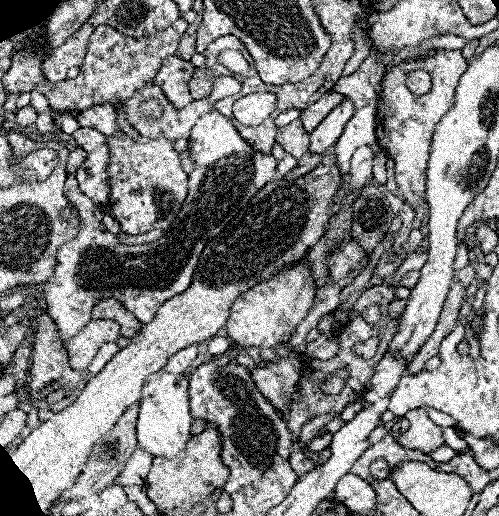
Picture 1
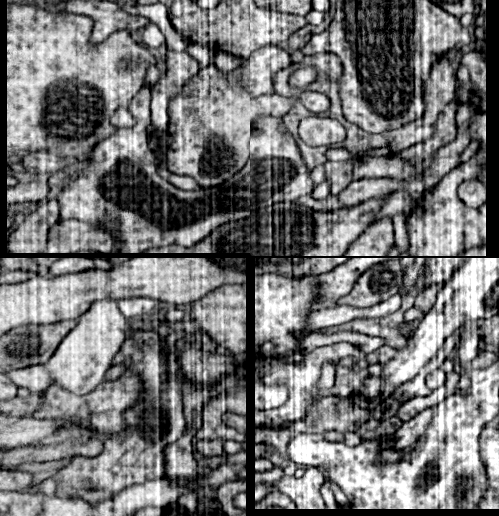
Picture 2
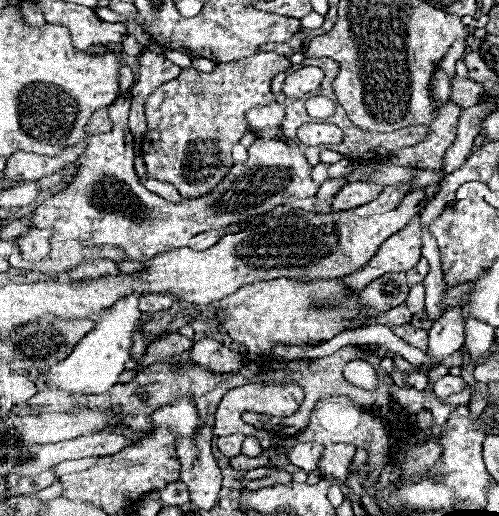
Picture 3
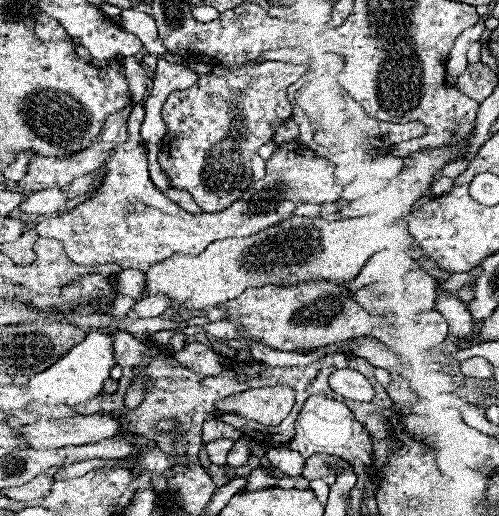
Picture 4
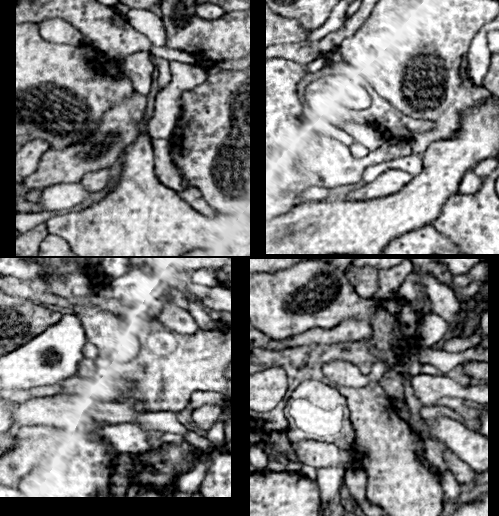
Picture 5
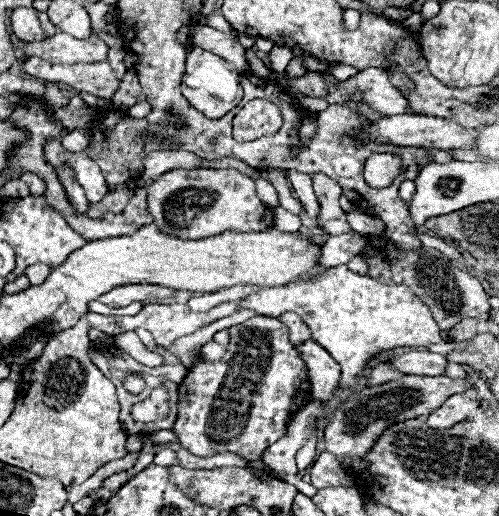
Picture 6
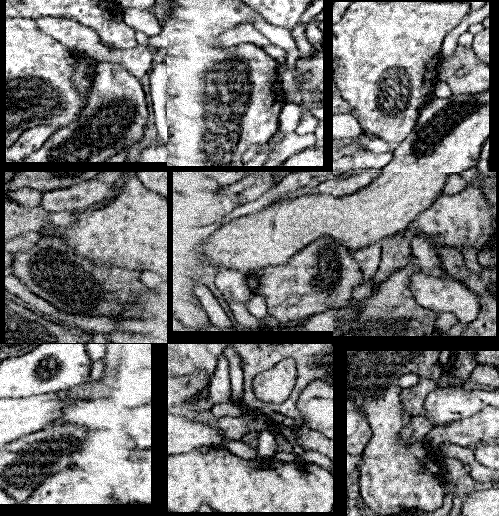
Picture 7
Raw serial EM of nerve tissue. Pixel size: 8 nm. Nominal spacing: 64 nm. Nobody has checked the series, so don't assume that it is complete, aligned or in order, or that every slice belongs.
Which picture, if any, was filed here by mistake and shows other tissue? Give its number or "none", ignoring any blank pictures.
none

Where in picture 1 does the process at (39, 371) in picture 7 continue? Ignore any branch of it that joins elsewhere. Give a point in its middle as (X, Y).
(164, 420)

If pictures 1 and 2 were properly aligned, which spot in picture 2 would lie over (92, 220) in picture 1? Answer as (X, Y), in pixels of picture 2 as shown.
(144, 137)

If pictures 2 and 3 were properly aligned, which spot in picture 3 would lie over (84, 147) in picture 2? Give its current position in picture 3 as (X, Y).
(63, 152)

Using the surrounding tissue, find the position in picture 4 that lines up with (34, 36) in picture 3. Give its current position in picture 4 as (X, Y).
(50, 44)

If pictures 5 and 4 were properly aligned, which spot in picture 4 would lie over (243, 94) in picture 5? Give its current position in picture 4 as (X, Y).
(235, 98)

